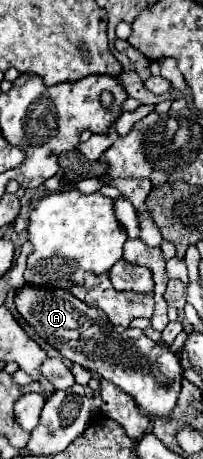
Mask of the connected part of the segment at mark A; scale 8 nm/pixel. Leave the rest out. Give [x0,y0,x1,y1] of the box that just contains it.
[16,285,182,419]

